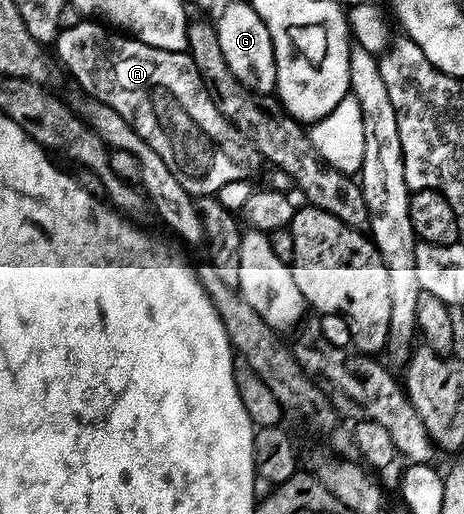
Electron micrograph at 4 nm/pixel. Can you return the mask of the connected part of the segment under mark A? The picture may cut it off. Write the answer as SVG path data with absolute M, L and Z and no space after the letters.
M90 18L67 23L59 31L52 48L58 51L58 60L70 71L71 78L87 92L85 95L120 114L120 118L130 124L144 143L156 150L156 154L160 154L164 166L176 174L176 182L180 182L180 186L184 186L190 196L197 198L215 195L228 182L249 181L252 177L250 175L258 167L263 167L262 156L254 145L243 138L240 130L236 130L236 126L232 126L224 114L220 114L189 51L173 52L153 48L135 40L133 35L111 30L105 23Z

